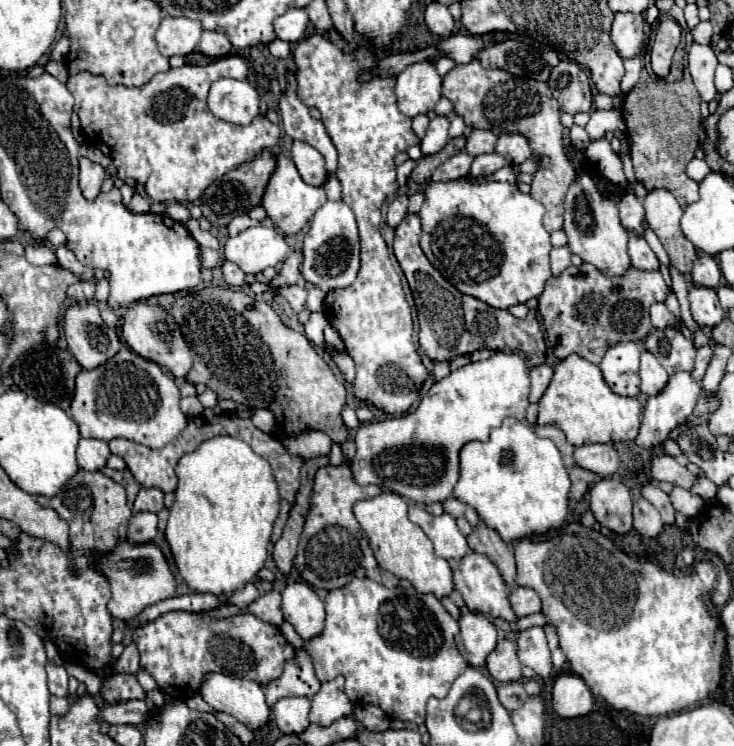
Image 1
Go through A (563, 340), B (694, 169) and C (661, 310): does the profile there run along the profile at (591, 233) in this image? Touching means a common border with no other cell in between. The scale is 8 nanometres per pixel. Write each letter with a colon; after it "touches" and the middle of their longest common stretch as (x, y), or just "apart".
A: touches (603, 271)
B: apart
C: apart

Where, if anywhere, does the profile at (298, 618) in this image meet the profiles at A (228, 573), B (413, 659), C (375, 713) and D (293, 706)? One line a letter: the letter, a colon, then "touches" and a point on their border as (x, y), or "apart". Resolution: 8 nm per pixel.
A: apart
B: touches (324, 621)
C: apart
D: apart

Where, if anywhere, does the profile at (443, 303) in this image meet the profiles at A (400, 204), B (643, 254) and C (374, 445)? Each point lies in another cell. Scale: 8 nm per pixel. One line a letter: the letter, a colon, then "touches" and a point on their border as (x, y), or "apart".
A: touches (401, 221)
B: apart
C: touches (515, 352)

